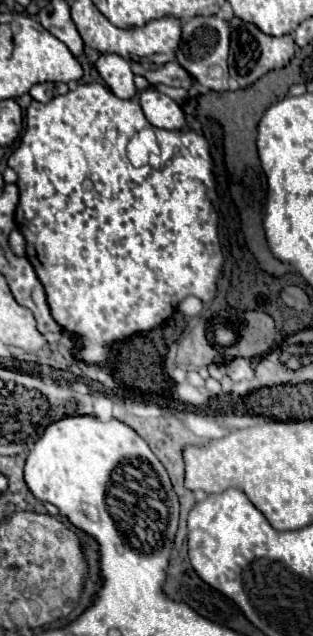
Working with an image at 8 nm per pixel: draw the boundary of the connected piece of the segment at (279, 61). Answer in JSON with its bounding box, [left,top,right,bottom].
[228,16,296,88]

